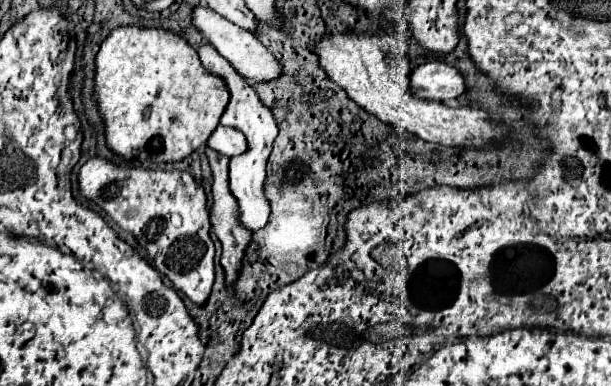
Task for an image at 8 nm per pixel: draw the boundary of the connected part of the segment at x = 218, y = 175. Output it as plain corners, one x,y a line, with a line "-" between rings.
205,148
205,154
209,158
209,164
211,164
211,170
213,170
213,208
211,208
211,224
213,224
213,232
217,234
217,238
221,240
221,246
223,246
223,252
221,252
221,266
225,270
225,284
231,286
239,272
241,272
241,262
243,262
243,256
245,256
245,250
251,242
251,234
247,234
247,230
243,230
239,226
239,220
235,218
235,198
233,194
229,192
229,186
227,186
227,174
229,174
229,158
215,152
213,148

